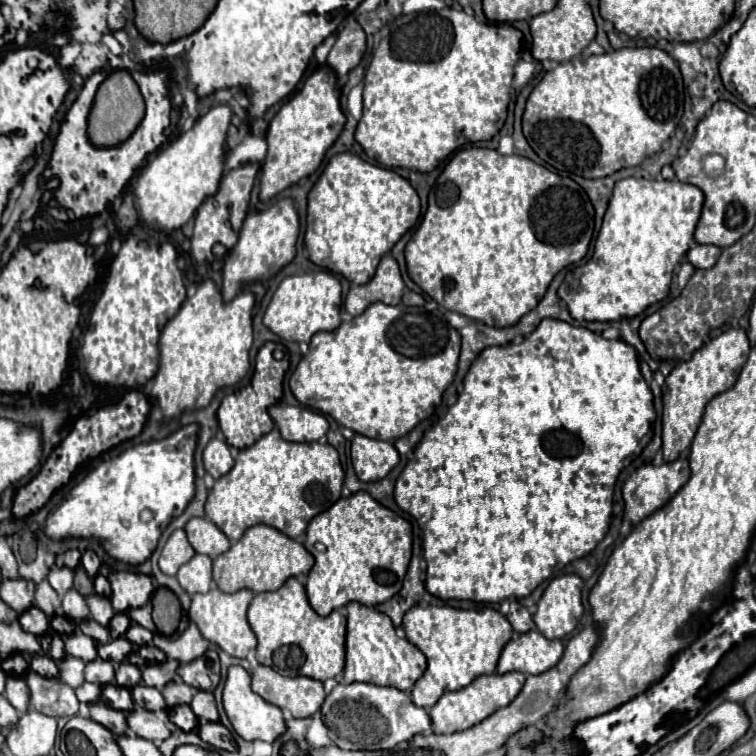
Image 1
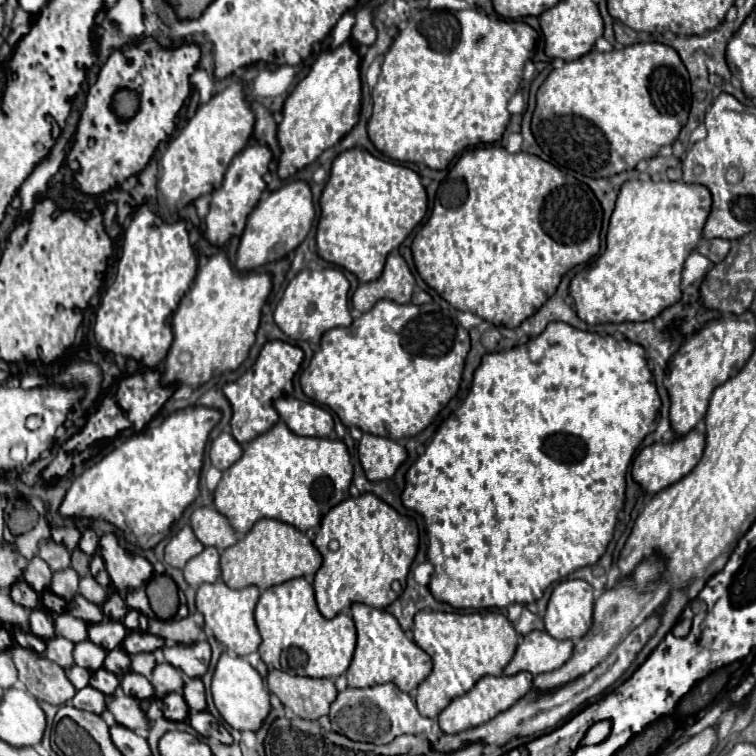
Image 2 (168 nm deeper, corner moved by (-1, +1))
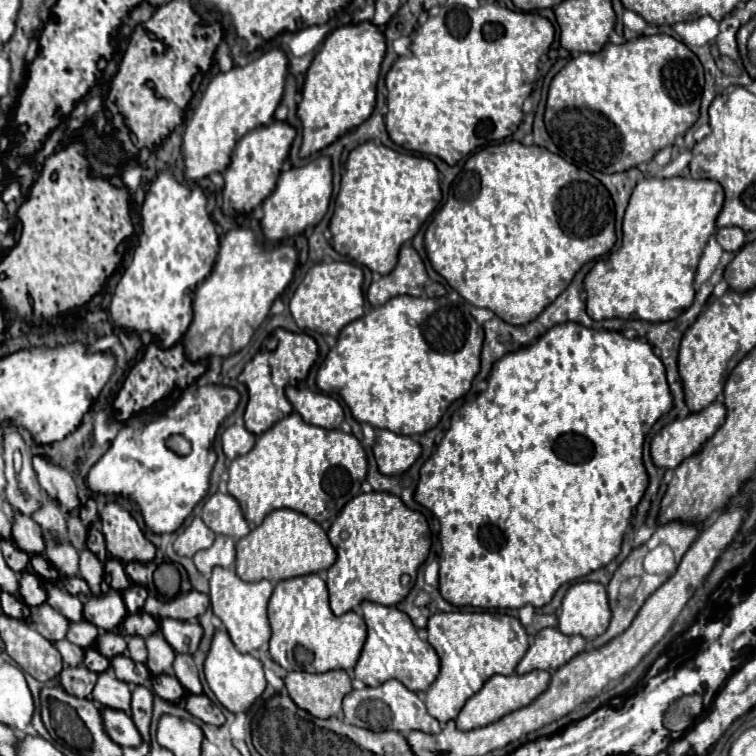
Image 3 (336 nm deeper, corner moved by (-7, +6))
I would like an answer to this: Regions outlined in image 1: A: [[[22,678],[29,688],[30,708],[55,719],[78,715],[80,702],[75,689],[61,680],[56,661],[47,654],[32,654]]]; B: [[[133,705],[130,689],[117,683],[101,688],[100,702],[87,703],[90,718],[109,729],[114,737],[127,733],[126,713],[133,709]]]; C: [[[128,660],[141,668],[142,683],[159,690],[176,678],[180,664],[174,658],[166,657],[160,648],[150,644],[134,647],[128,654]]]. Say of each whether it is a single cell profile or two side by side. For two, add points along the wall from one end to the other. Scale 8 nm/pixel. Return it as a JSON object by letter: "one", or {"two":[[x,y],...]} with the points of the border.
{"A":{"two":[[28,668],[30,667],[45,676],[58,677]]},"B":{"two":[[100,702],[102,701],[111,707],[121,709],[125,713]]},"C":{"two":[[166,657],[163,661],[149,662],[141,668]]}}

